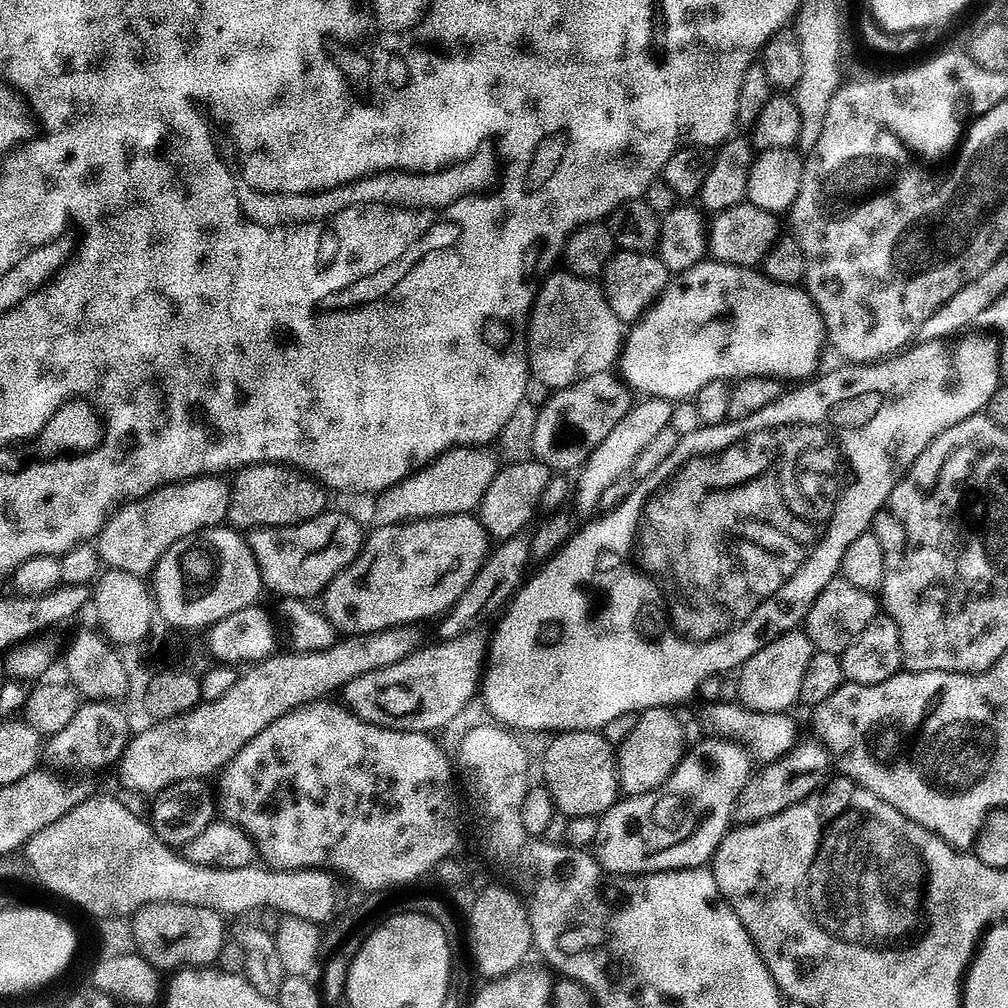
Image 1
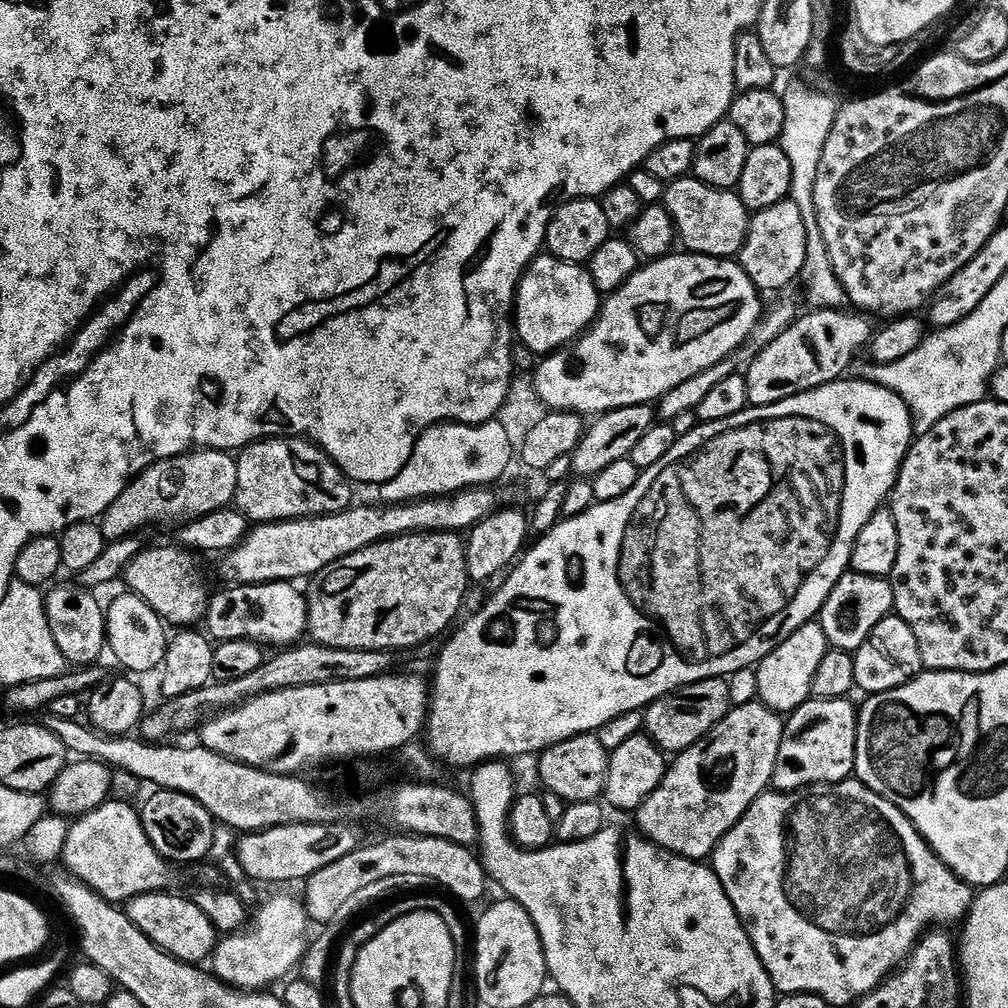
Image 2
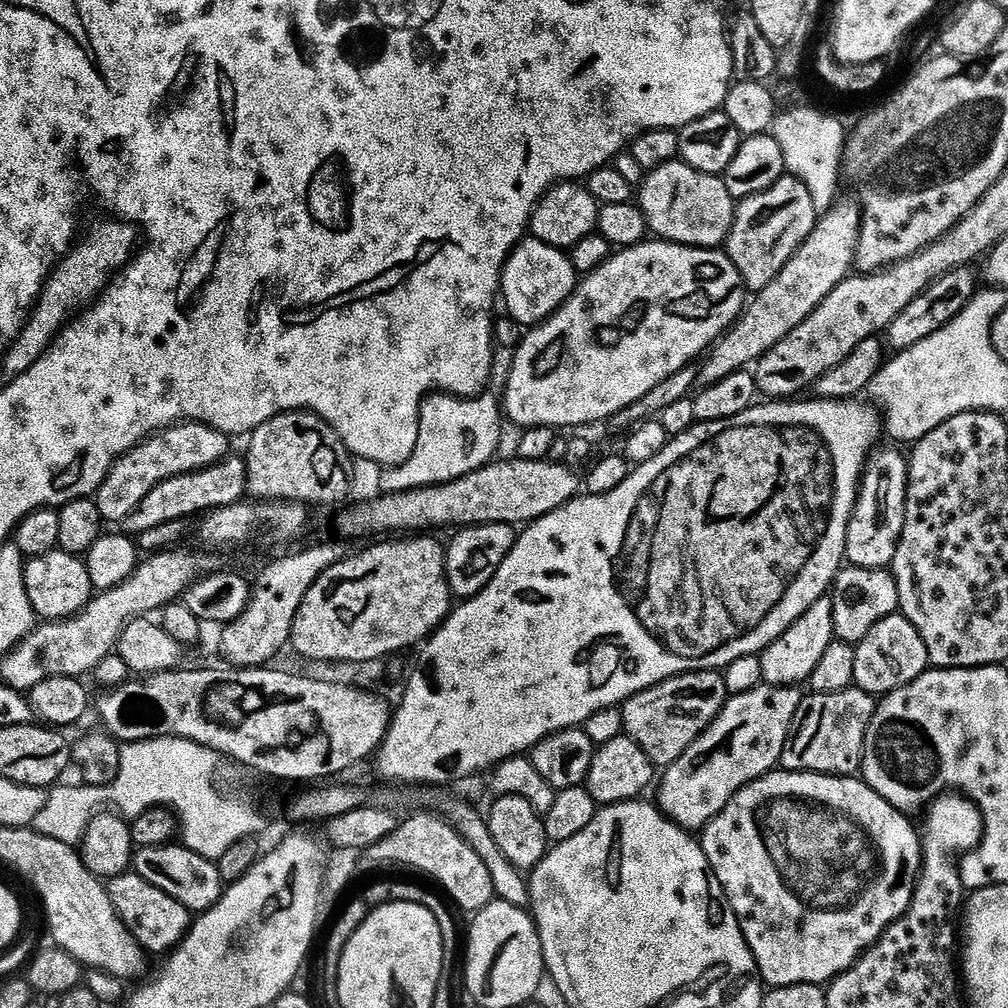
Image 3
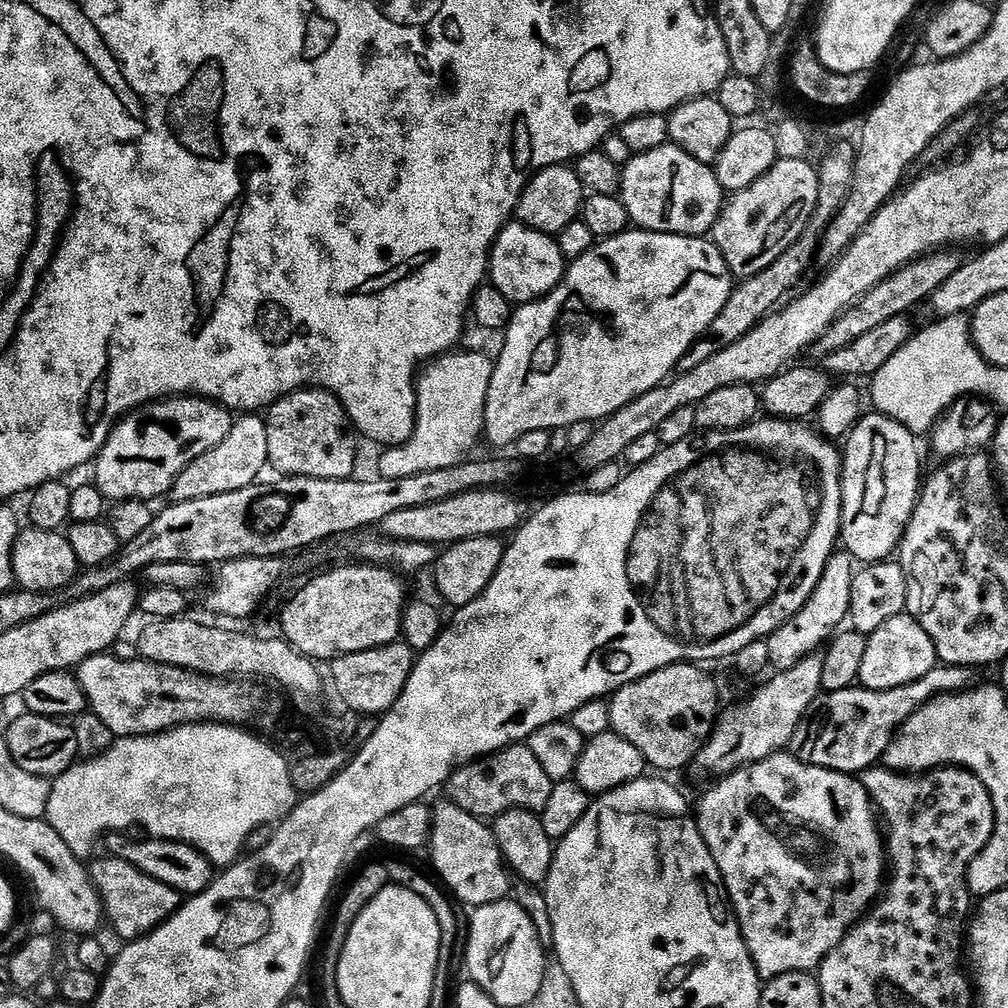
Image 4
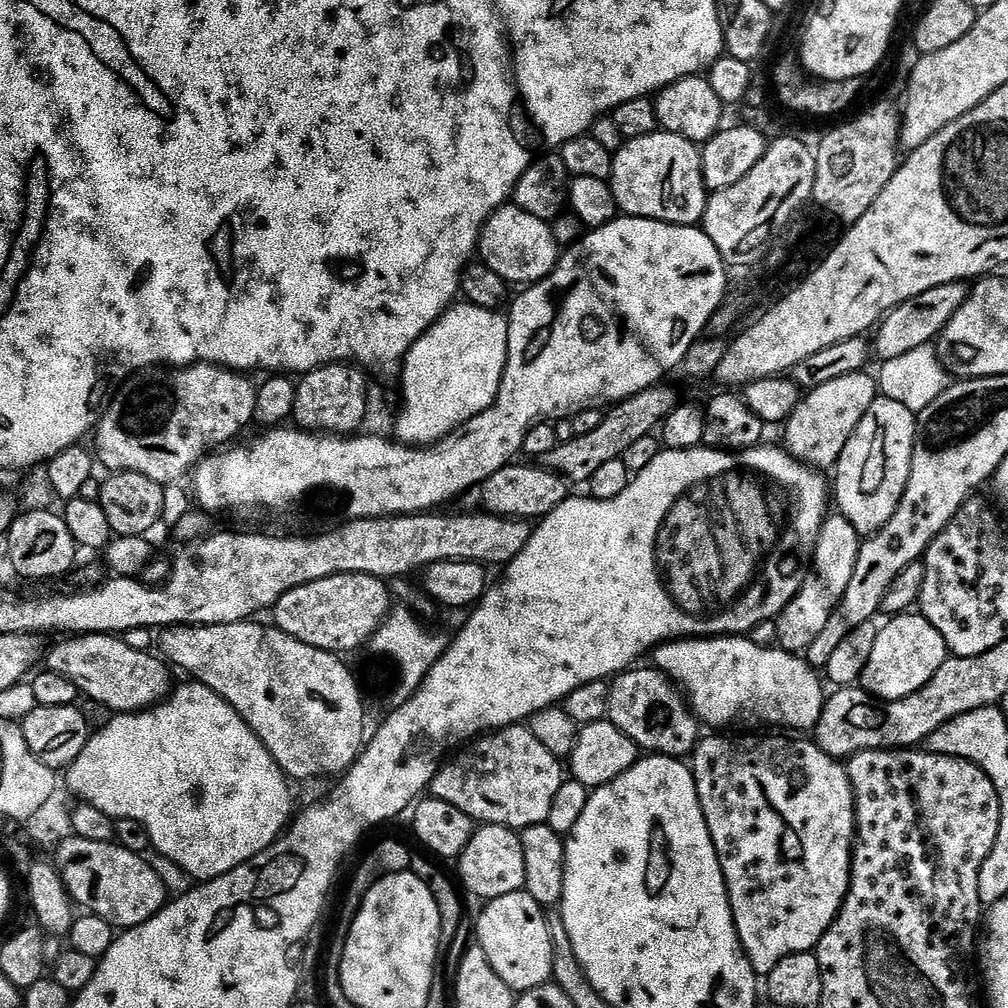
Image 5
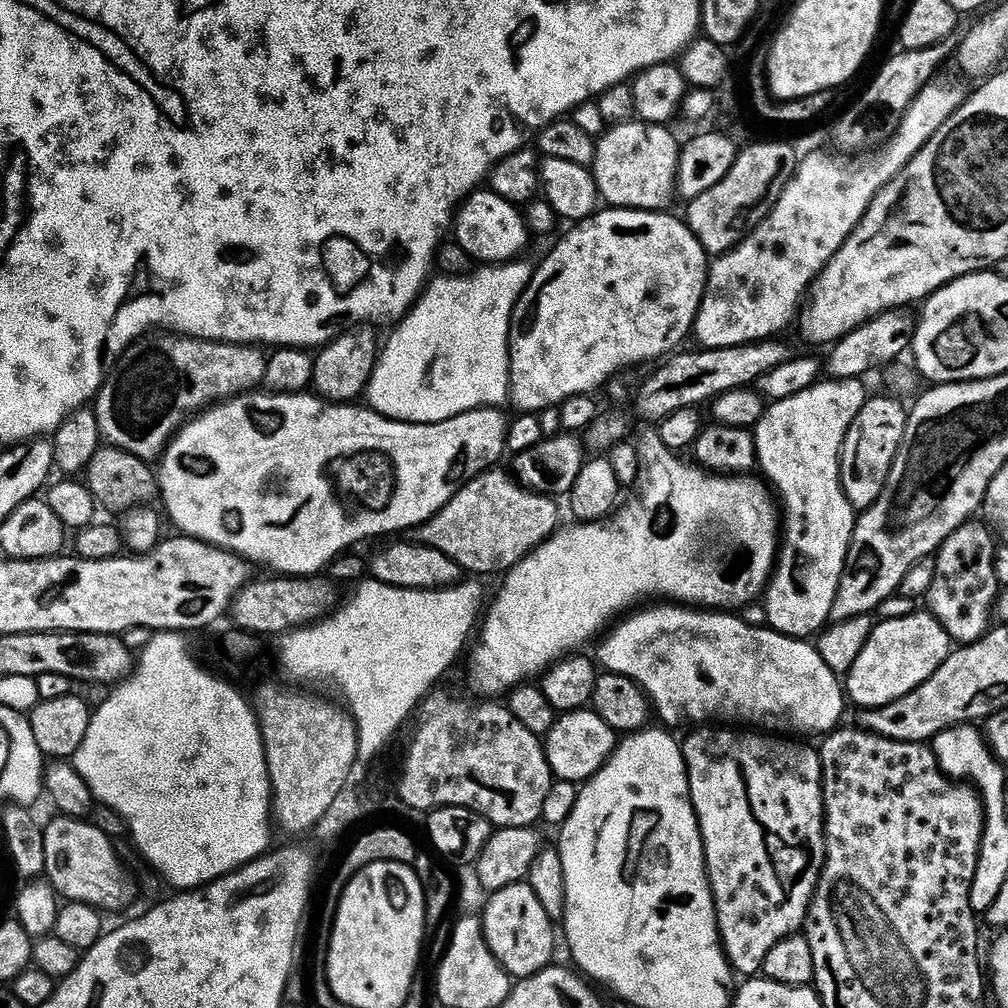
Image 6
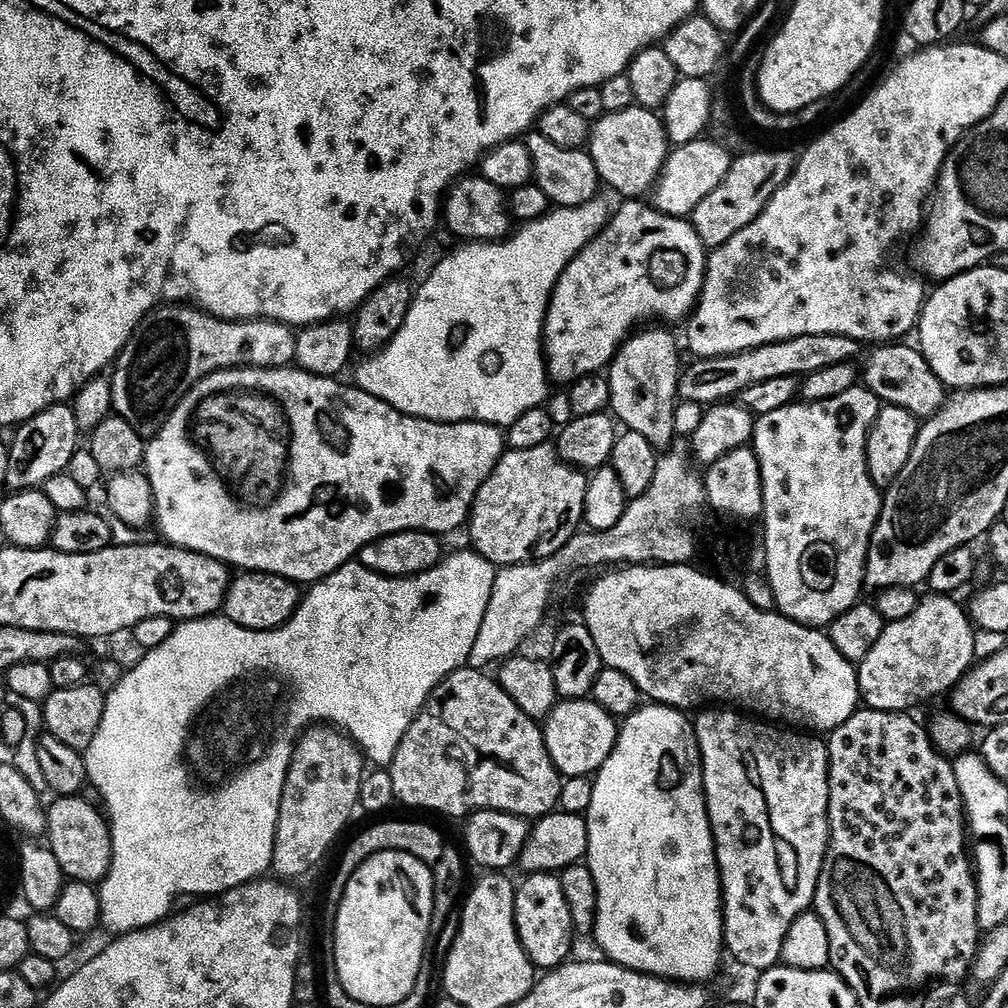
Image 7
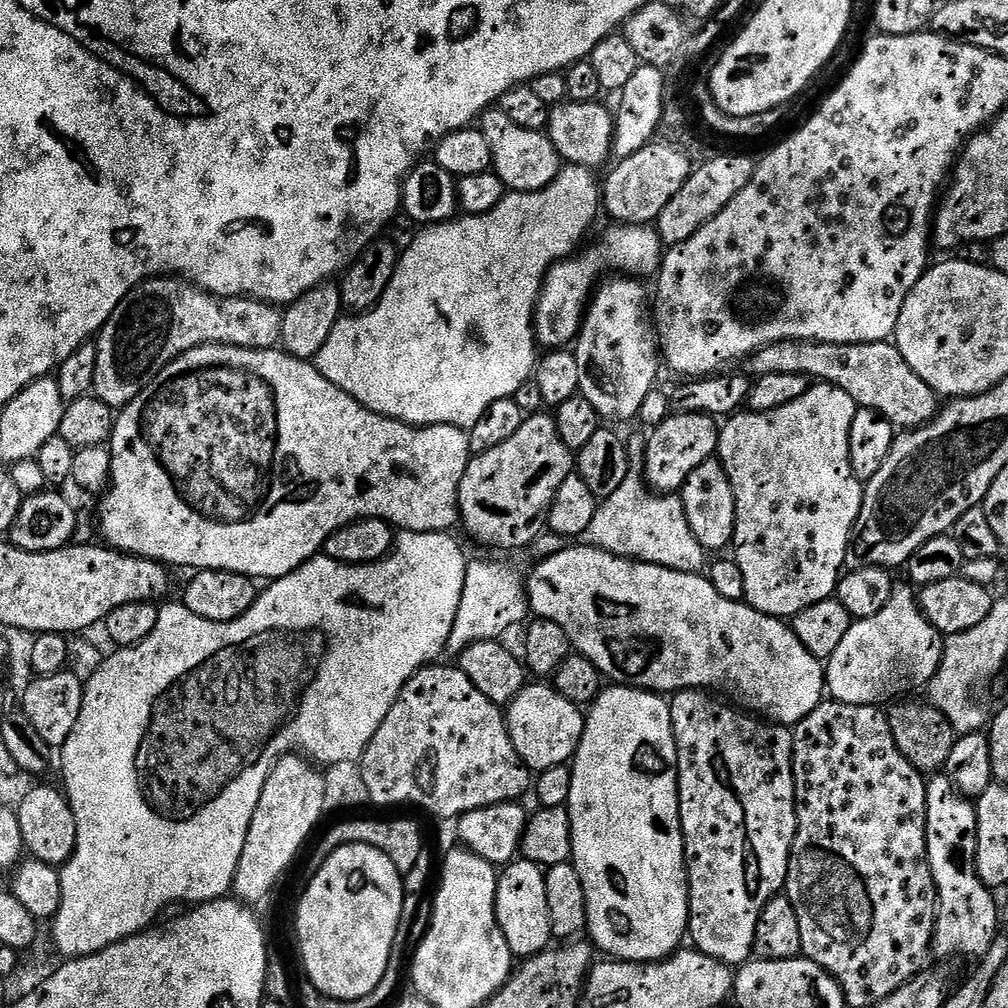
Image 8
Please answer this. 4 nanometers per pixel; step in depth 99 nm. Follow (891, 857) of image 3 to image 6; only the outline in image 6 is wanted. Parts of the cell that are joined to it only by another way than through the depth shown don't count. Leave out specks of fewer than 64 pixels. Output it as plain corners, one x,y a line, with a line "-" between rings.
700,726
697,732
683,737
684,761
688,767
688,793
692,795
692,805
696,811
696,820
700,823
700,837
704,843
704,861
708,867
708,881
712,887
712,897
716,903
716,921
720,927
720,943
724,945
724,954
741,977
752,978
764,967
766,954
778,946
788,936
797,935
805,927
808,910
812,907
812,898
816,895
816,885
820,882
820,873
824,871
826,855
826,837
824,826
824,770
820,767
820,754
815,747
795,744
795,739
781,738
776,734
765,734
760,730
728,730
715,732
715,727

